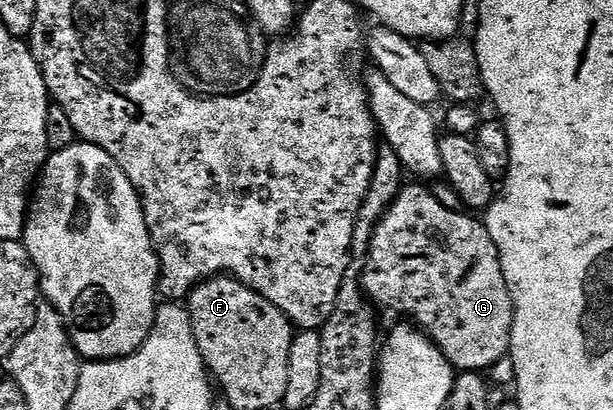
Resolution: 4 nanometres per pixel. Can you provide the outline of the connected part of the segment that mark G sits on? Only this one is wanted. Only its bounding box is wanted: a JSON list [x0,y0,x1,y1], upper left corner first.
[362,184,512,372]

